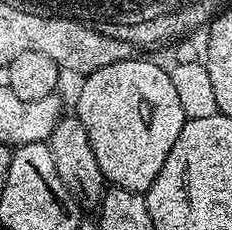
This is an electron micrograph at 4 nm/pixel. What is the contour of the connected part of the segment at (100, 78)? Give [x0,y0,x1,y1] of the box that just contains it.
[76,60,188,194]

